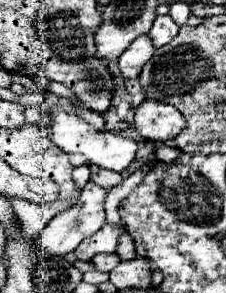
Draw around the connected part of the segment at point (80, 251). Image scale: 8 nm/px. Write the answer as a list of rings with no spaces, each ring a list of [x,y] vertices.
[[[107,222],[95,236],[85,238],[77,246],[77,250],[75,250],[77,258],[79,260],[89,260],[89,258],[93,258],[95,254],[101,254],[101,252],[115,252],[119,234],[121,234],[121,228]]]

